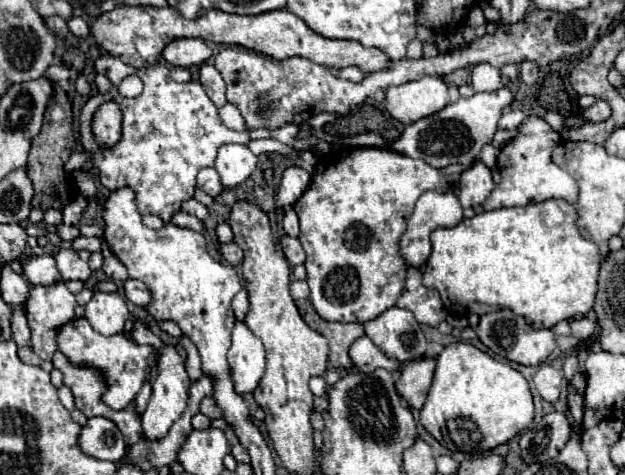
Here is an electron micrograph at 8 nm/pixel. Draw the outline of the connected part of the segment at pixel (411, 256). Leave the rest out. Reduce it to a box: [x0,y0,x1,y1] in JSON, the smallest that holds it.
[400,191,462,267]

